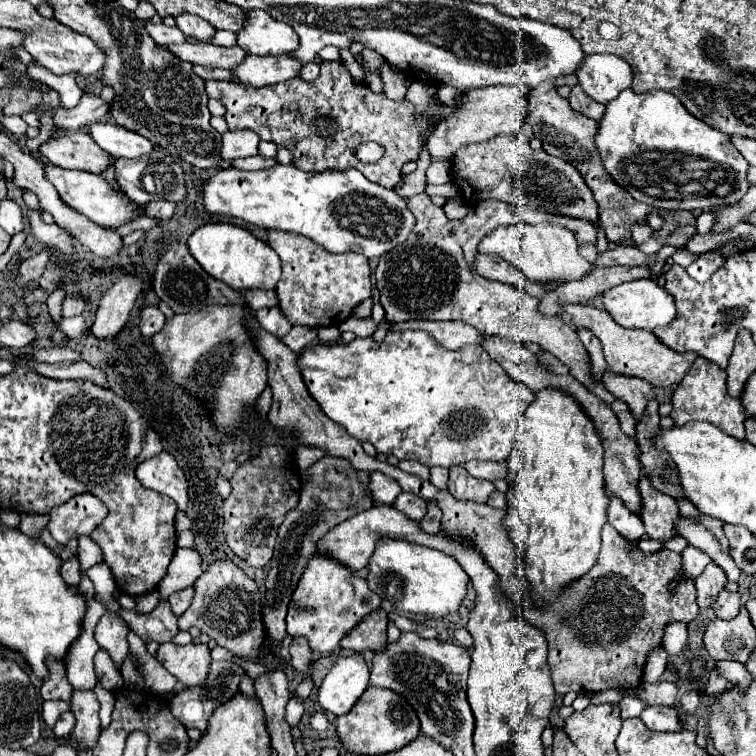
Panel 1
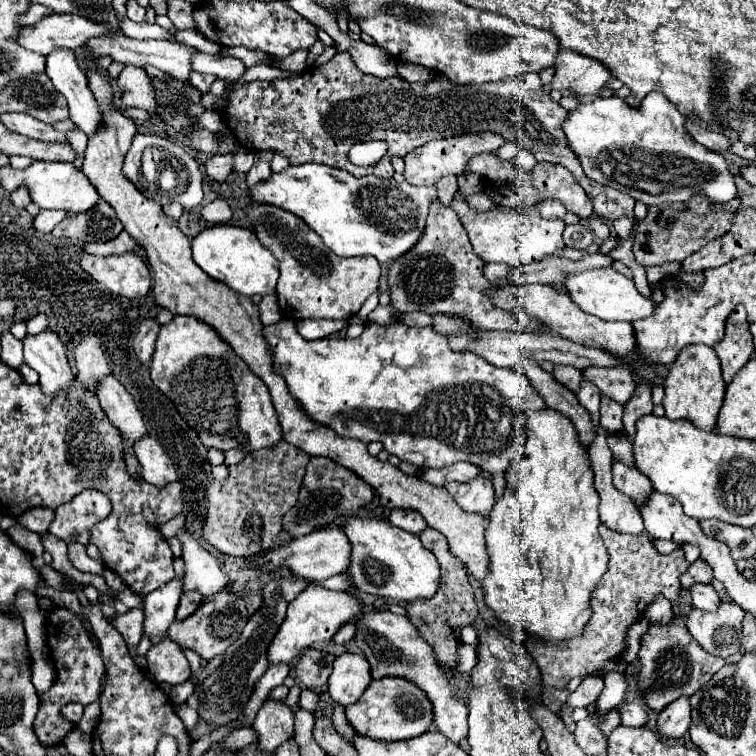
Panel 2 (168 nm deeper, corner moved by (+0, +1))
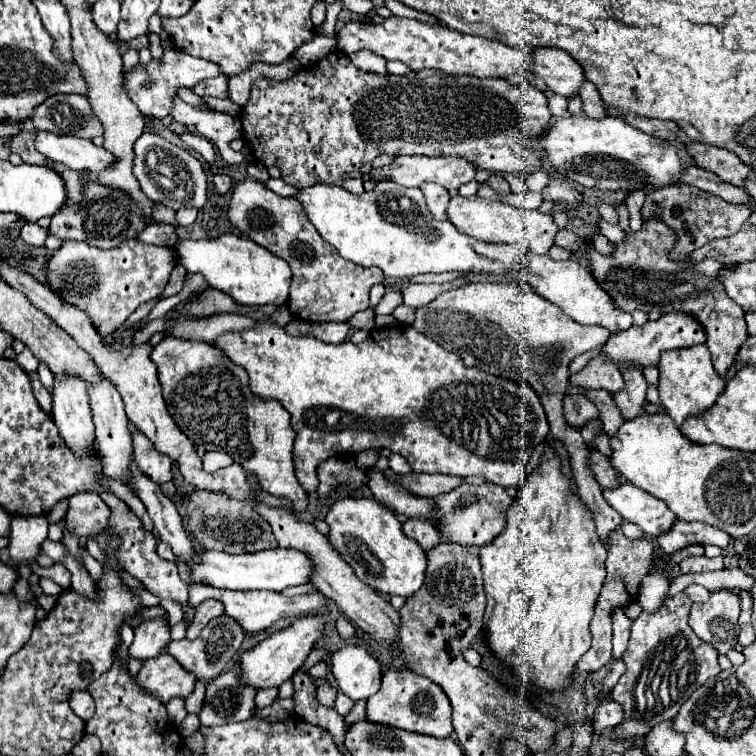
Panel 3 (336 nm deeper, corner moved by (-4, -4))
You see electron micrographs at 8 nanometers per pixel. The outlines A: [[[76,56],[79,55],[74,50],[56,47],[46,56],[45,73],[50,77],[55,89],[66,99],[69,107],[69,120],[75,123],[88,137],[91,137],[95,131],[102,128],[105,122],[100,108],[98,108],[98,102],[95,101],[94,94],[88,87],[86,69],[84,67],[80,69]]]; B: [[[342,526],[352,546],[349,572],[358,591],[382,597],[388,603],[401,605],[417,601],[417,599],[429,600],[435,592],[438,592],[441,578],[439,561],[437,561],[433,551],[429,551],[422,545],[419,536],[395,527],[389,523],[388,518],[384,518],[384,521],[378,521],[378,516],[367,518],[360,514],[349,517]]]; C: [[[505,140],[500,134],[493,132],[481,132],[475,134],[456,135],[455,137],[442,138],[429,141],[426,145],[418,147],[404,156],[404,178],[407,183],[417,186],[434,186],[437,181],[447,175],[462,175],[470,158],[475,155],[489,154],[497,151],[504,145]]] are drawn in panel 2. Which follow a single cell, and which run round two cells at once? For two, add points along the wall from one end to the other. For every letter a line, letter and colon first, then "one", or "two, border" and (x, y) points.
A: one
B: one
C: one

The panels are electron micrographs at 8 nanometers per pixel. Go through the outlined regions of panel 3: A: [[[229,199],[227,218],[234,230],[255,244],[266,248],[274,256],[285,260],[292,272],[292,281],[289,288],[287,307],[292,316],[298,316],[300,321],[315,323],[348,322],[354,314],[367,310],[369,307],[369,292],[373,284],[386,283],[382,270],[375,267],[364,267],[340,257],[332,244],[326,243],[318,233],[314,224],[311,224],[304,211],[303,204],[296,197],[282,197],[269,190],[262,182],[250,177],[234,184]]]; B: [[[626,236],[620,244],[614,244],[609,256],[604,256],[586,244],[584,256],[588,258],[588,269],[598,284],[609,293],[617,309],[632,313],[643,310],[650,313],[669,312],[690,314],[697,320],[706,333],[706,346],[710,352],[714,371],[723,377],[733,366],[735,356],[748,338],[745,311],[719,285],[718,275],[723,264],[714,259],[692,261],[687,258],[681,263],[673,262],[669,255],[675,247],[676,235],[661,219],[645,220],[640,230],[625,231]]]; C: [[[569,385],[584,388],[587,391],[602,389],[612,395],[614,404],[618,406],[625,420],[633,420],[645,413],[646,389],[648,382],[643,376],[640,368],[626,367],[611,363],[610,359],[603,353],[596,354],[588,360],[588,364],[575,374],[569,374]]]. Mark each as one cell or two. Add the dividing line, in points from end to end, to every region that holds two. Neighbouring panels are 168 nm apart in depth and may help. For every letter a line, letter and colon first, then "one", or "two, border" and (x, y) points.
A: one
B: one
C: two, border (620, 366), (618, 369), (622, 378), (621, 388), (611, 394)

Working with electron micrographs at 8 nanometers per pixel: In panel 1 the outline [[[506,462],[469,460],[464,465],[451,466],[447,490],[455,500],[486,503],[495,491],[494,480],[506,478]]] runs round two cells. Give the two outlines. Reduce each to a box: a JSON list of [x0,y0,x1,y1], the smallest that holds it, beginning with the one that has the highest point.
[[463,460,507,483],[447,465,495,503]]

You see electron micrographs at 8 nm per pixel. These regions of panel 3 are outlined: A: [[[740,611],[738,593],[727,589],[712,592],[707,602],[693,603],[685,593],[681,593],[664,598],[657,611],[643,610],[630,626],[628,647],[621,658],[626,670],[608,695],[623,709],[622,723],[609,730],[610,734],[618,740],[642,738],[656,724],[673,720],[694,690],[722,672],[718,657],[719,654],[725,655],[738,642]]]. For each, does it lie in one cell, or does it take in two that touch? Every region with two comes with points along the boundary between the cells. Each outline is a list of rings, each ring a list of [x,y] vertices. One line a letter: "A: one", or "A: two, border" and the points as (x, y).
A: two, border (692, 602), (687, 615), (687, 624), (699, 639), (709, 643), (719, 653)

